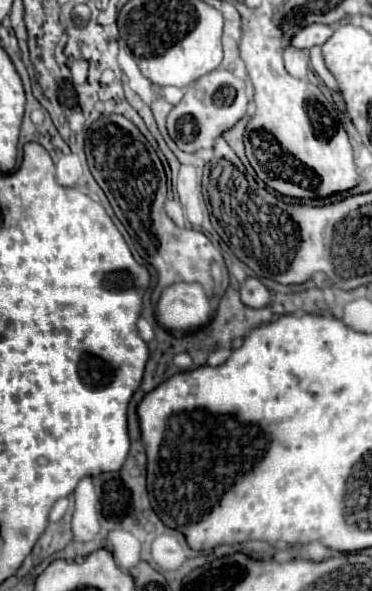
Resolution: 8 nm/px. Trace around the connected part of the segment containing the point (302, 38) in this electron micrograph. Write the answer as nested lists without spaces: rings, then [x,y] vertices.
[[[308,24],[292,36],[292,46],[310,48],[314,44],[324,44],[330,36],[332,36],[332,30],[328,24]]]

